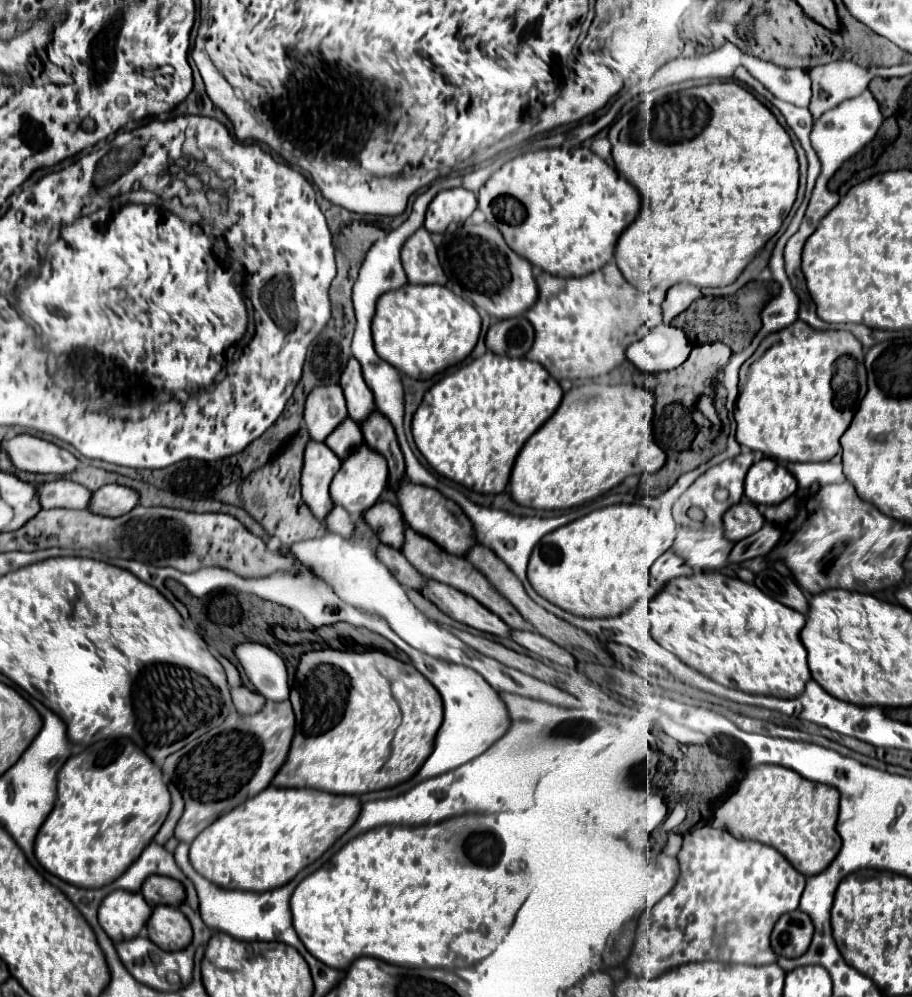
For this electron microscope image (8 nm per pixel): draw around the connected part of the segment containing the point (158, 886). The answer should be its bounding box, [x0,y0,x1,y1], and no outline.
[141,874,185,906]

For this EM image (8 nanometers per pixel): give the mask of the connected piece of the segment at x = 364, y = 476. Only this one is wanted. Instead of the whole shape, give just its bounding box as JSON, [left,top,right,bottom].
[331,444,387,520]

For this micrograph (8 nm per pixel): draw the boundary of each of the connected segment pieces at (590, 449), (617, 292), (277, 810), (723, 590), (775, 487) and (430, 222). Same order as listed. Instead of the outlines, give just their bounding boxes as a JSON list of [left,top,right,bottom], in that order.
[[511,384,665,510],[525,262,663,380],[189,788,361,892],[649,572,811,698],[745,458,795,504],[425,188,477,232]]

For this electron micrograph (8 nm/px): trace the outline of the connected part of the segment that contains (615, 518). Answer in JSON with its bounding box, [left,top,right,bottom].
[527,504,663,618]

